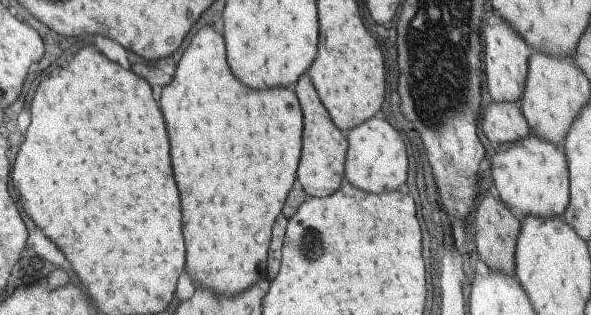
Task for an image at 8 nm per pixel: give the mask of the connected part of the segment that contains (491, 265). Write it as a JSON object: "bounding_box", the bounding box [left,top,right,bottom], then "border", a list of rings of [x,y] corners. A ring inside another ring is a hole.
{"bounding_box":[473,194,522,276],"border":[[[480,194],[473,215],[476,217],[476,249],[488,269],[512,276],[515,273],[515,251],[522,221],[498,197]]]}

